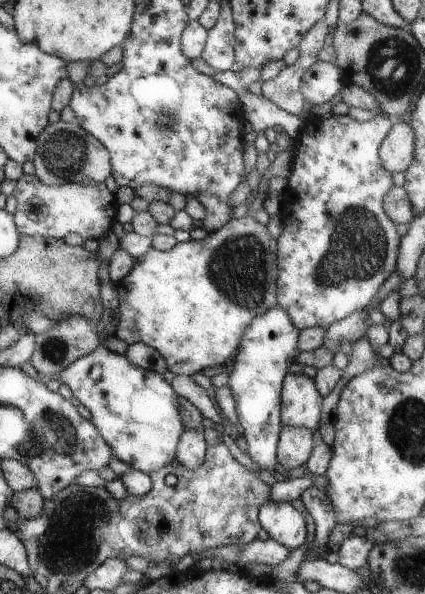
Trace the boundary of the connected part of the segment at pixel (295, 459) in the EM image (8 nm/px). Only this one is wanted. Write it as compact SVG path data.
M284 426L278 442L278 463L285 469L304 465L314 446L312 429L301 426Z

